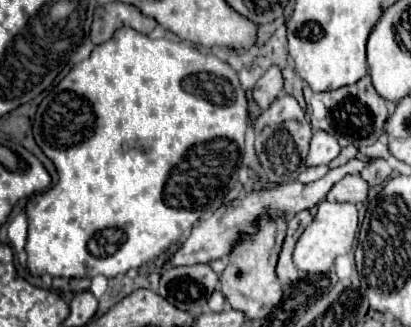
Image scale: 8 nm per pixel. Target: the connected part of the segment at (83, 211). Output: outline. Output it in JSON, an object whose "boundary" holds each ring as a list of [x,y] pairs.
{"boundary":[[[120,28],[114,32],[114,36],[96,46],[92,54],[76,64],[60,82],[54,86],[52,96],[48,100],[42,100],[38,106],[36,118],[34,118],[34,140],[40,146],[40,150],[54,162],[58,172],[58,184],[51,186],[44,192],[32,196],[26,204],[26,216],[28,216],[28,240],[26,240],[26,254],[28,254],[28,270],[32,276],[64,276],[64,278],[94,278],[98,274],[106,278],[114,278],[118,274],[126,274],[130,268],[140,268],[142,264],[158,258],[162,252],[168,250],[170,244],[174,244],[184,230],[190,230],[192,224],[202,216],[204,208],[216,200],[218,196],[226,196],[230,190],[232,174],[242,164],[244,154],[244,134],[246,134],[246,114],[248,114],[248,102],[246,94],[238,82],[238,74],[220,58],[208,54],[200,54],[196,48],[174,42],[174,40],[150,40],[144,34],[138,34],[130,28]]]}

